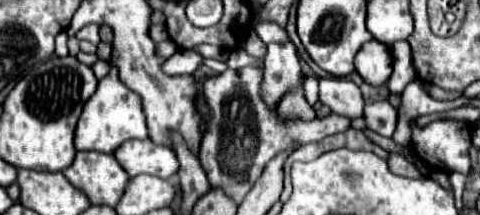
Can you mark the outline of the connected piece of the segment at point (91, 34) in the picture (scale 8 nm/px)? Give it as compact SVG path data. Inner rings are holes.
M90 23L90 25L86 25L86 27L82 27L78 33L76 33L76 37L78 39L86 39L86 41L90 41L90 43L100 43L100 35L98 35L98 25L96 23Z

